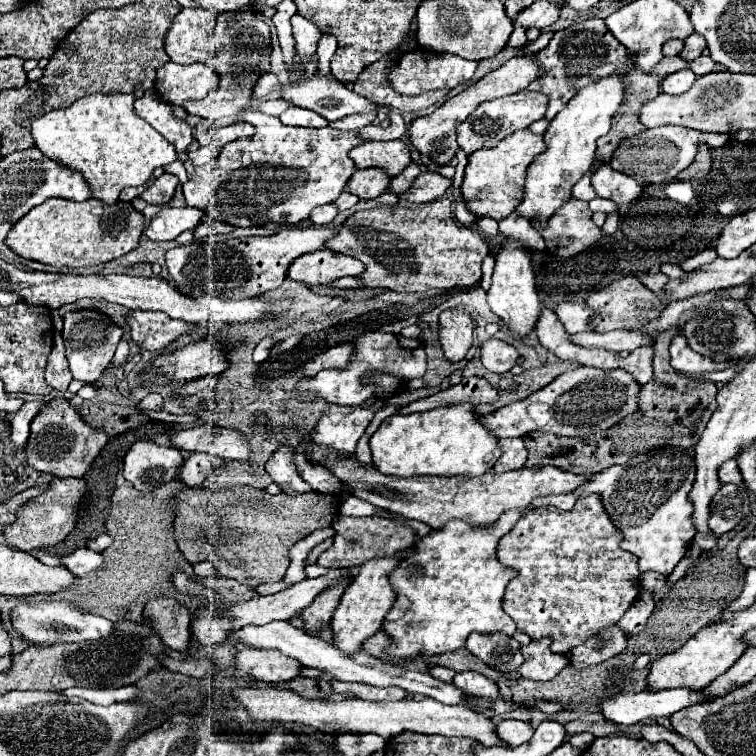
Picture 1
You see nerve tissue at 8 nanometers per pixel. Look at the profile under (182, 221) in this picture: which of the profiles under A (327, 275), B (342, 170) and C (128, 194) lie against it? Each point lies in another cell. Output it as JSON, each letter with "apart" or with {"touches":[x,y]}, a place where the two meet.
{"A":"apart","B":{"touches":[198,209]},"C":"apart"}

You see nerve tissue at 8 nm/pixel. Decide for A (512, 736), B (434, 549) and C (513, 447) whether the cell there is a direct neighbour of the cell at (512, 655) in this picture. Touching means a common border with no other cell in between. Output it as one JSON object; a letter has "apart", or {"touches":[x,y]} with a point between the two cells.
{"A":"apart","B":{"touches":[487,632]},"C":"apart"}

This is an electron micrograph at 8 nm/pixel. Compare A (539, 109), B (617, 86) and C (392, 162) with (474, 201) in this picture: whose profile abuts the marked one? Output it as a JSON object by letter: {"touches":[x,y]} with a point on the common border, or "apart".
{"A":{"touches":[499,141]},"B":{"touches":[528,168]},"C":"apart"}

